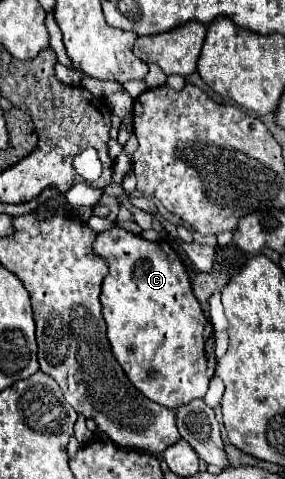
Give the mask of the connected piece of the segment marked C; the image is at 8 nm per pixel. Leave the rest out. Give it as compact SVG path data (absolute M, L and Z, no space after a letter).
M117 226L97 234L93 248L109 264L109 274L103 280L101 292L103 318L107 322L107 336L113 354L125 370L127 378L149 400L171 410L189 404L195 398L203 398L217 364L213 352L213 324L203 316L201 304L193 296L187 268L183 266L177 252L165 240L149 242Z

